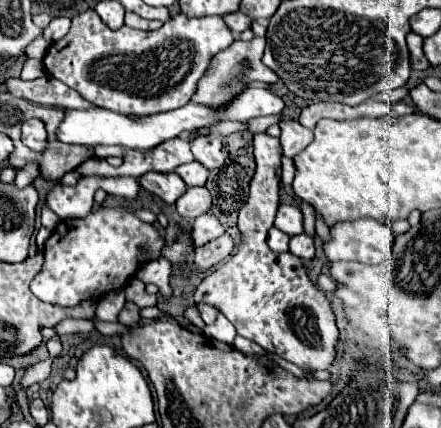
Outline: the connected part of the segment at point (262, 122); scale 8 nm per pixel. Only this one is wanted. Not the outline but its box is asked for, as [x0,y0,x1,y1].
[247,114,283,131]

